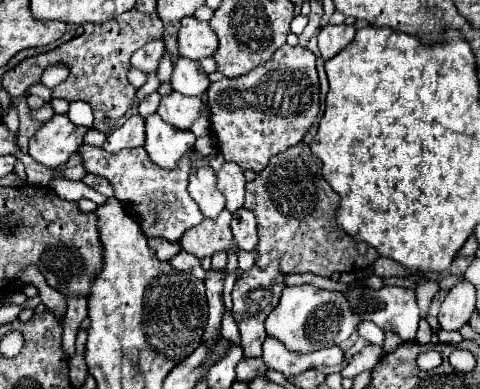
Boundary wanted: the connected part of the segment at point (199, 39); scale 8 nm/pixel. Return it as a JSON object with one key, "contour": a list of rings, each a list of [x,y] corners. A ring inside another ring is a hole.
{"contour":[[[192,16],[182,20],[182,28],[178,32],[178,46],[180,56],[190,60],[202,60],[214,56],[214,52],[218,50],[218,38],[208,22],[200,22]]]}

